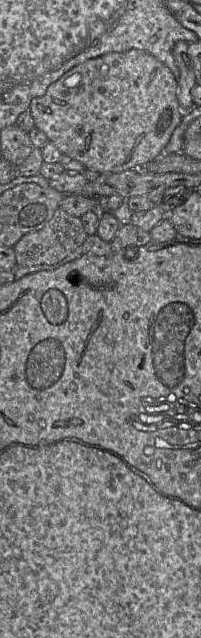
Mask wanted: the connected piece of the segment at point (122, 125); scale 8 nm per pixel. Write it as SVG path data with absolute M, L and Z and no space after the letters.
M138 49L110 52L85 60L51 84L44 95L29 105L35 127L45 133L62 154L102 173L118 173L142 168L164 152L174 130L181 123L184 111L177 99L178 79L152 54Z

